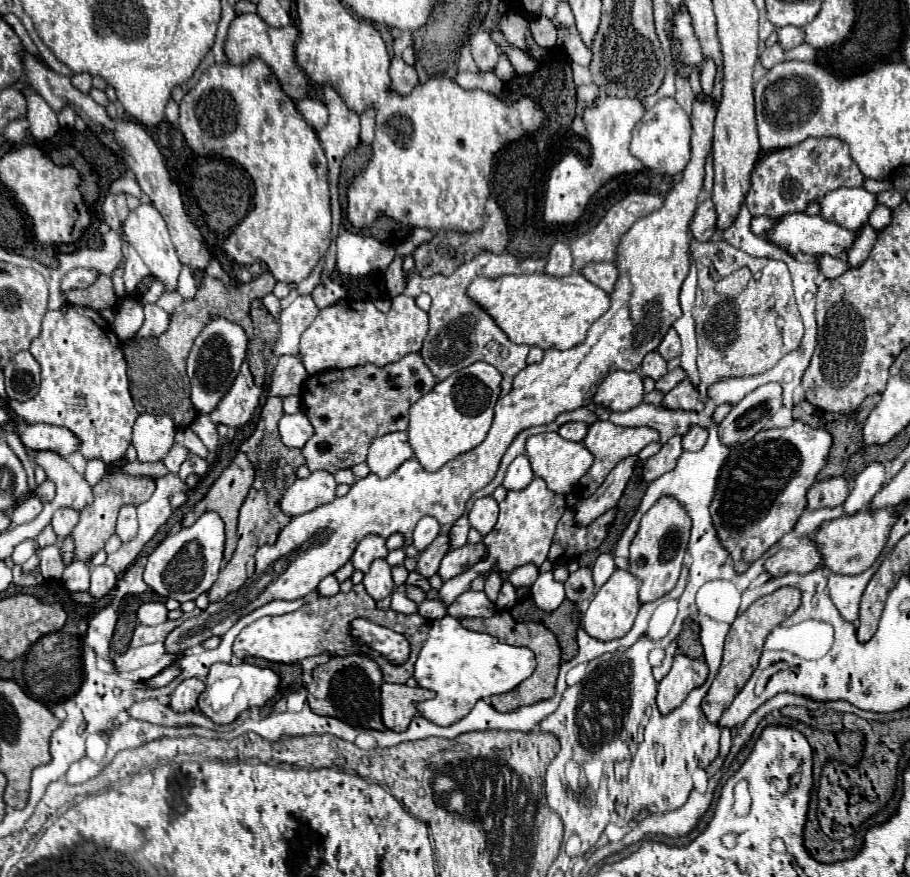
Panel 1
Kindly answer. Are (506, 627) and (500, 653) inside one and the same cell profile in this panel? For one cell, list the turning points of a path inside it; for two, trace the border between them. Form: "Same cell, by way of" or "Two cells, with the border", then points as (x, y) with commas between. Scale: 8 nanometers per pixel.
Two cells, with the border (477, 632), (486, 632), (486, 634), (491, 634), (506, 644), (523, 646), (523, 648), (529, 648), (530, 650)

